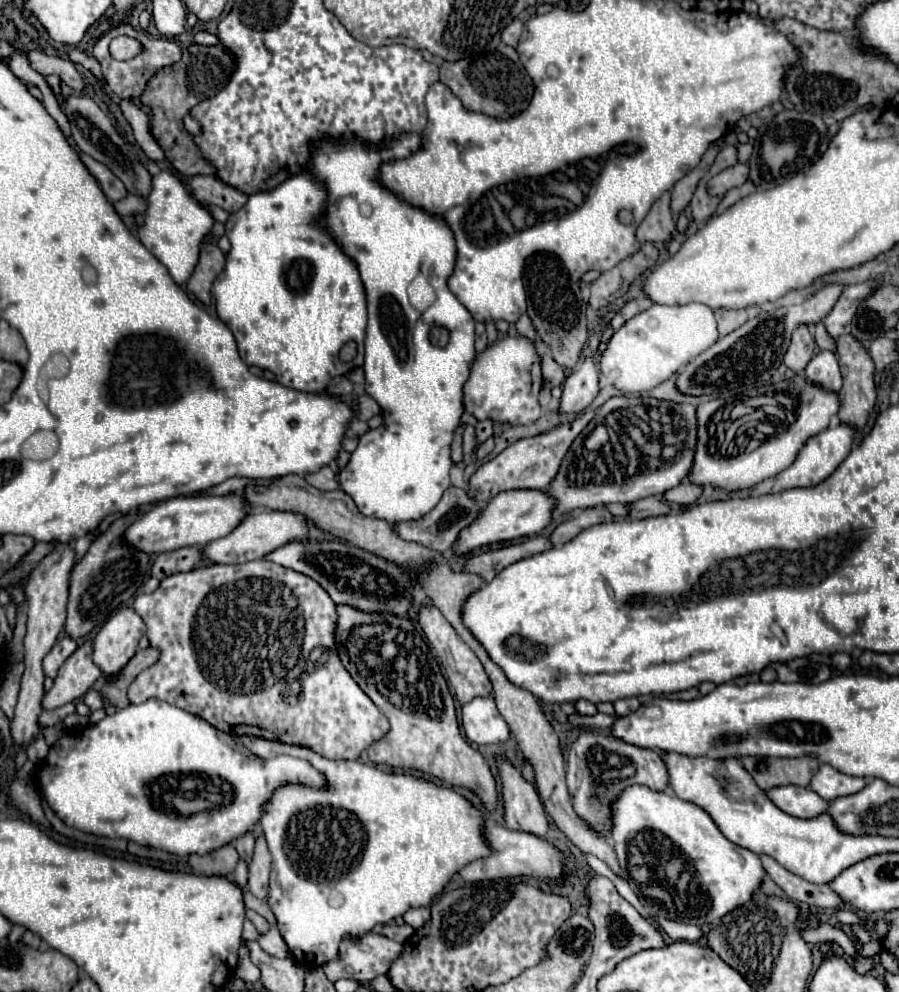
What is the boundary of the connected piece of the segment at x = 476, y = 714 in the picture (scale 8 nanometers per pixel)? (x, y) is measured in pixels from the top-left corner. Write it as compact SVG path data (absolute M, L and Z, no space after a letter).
M491 696L475 698L463 706L463 728L469 742L475 742L479 746L499 744L509 738L509 726L499 714Z

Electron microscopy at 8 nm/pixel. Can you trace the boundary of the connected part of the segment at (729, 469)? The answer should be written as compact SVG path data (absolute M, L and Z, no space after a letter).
M805 374L793 376L791 380L783 380L765 388L765 392L757 398L739 400L739 398L717 398L697 406L697 450L693 456L693 466L687 478L697 486L711 486L721 490L745 490L759 484L765 478L775 478L781 470L789 468L799 450L805 446L809 438L819 434L829 426L831 416L837 414L839 400L837 394L827 392L819 386L813 386L805 380Z

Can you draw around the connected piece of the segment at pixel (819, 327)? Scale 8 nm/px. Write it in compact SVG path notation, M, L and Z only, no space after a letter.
M819 322L819 324L815 324L813 328L815 328L815 342L817 342L817 346L819 346L821 350L831 350L831 352L835 352L835 340L829 338L829 332L825 330L825 326Z

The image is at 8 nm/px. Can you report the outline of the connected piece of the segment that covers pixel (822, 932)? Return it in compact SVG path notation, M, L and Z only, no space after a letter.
M822 924L815 930L801 930L803 939L809 944L820 944L824 942L834 942L839 944L842 949L853 956L855 952L854 943L848 938L842 929L833 927L829 924Z

